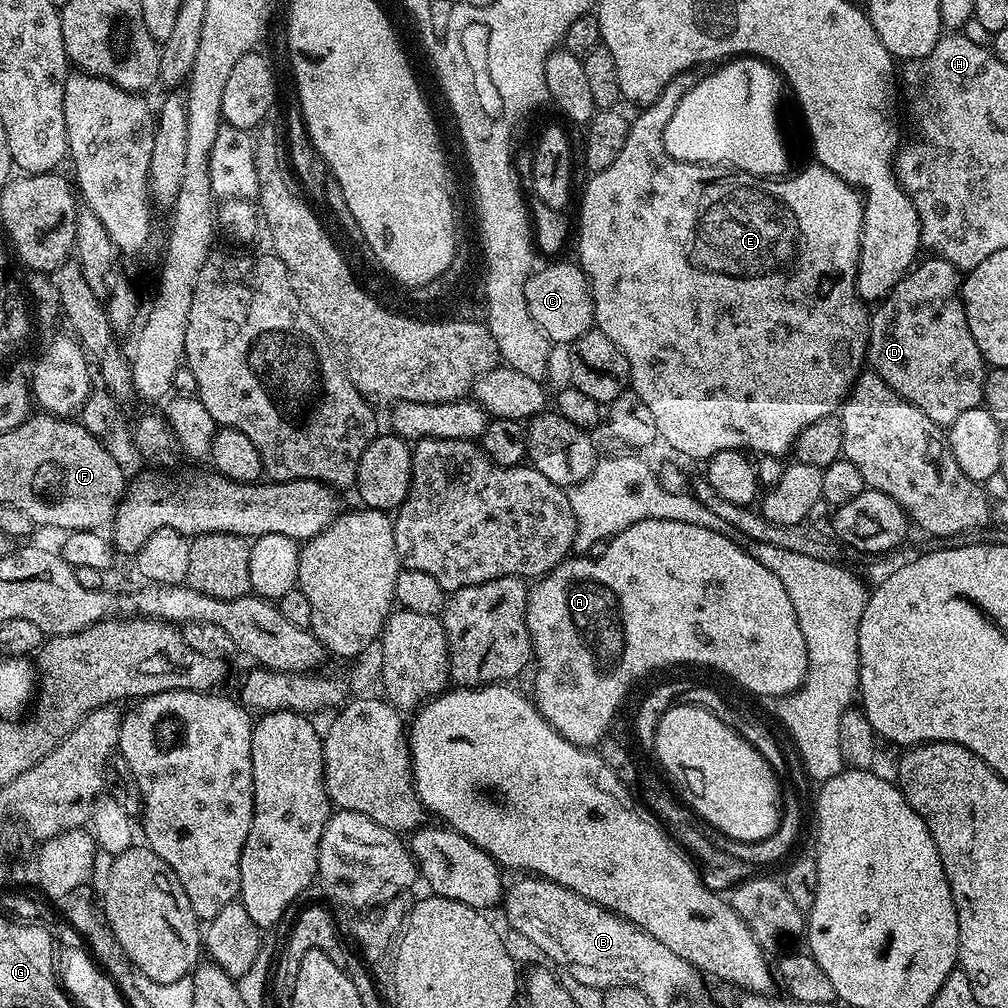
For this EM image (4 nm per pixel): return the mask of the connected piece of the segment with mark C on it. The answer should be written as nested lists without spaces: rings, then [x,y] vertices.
[[[548,262],[548,265],[540,266],[528,279],[526,290],[526,306],[530,310],[530,318],[544,331],[553,345],[571,345],[582,334],[586,334],[593,327],[592,319],[592,289],[588,286],[588,280],[584,277],[584,271],[579,263],[556,264],[560,262]]]

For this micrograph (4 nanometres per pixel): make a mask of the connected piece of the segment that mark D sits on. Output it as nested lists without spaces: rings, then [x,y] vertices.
[[[939,258],[921,259],[875,305],[868,326],[868,354],[866,364],[892,387],[906,402],[918,406],[930,422],[947,426],[954,423],[958,414],[981,407],[984,403],[984,377],[986,361],[970,334],[962,295],[962,273],[950,262]]]

